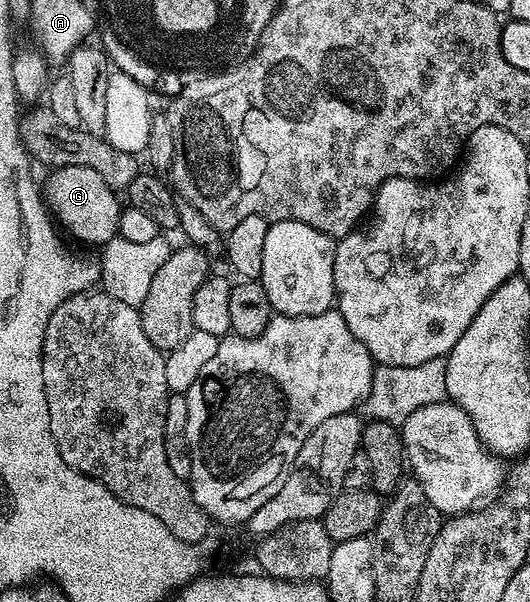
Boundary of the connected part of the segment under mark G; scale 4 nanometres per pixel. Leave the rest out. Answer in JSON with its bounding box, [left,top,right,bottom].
[45,167,121,247]

